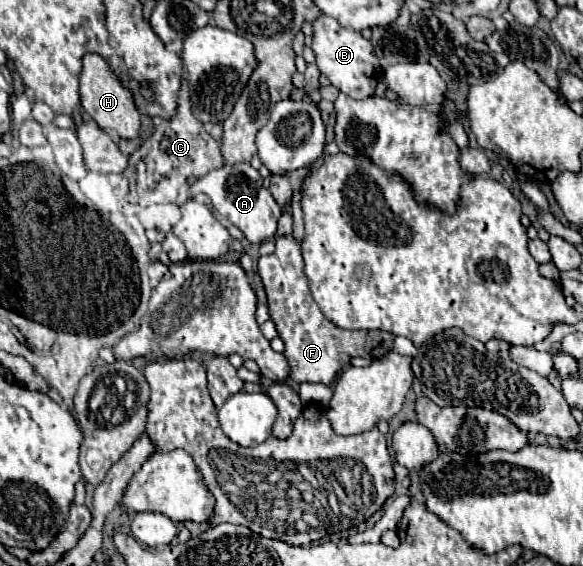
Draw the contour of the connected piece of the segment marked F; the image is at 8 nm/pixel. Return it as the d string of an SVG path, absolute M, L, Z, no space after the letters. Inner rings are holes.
M292 234L276 238L276 250L270 256L262 256L258 260L258 274L262 278L270 320L276 324L278 336L286 344L284 356L290 366L290 378L298 384L302 382L320 382L332 384L342 370L344 364L350 362L352 356L376 358L378 354L390 352L394 336L380 330L342 330L324 318L318 304L314 302L308 280L304 274L304 260L300 254L300 244Z

